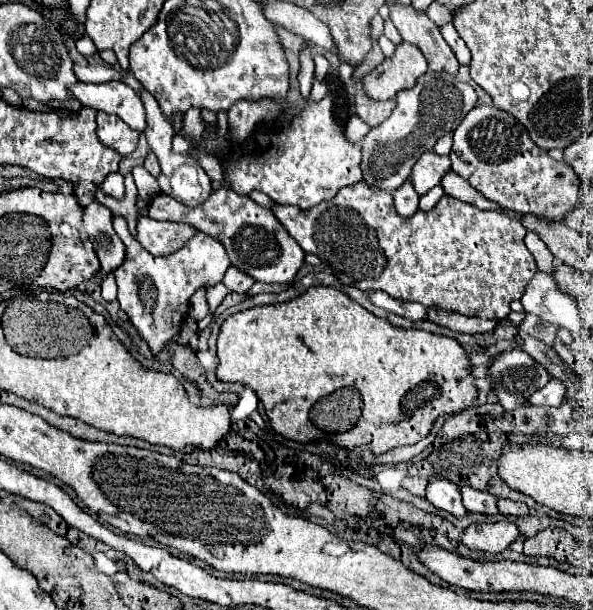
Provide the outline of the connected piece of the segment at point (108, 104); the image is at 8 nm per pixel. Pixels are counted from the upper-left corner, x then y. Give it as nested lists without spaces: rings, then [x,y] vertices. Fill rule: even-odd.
[[[117,80],[105,84],[77,82],[69,86],[69,94],[73,94],[73,98],[77,98],[83,106],[119,116],[133,130],[143,132],[147,126],[141,98],[125,82],[117,82]]]

